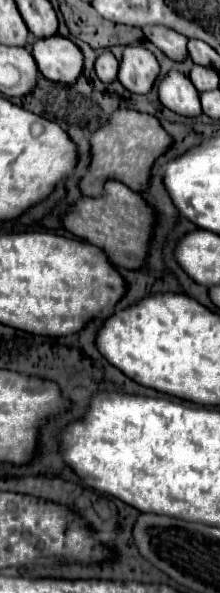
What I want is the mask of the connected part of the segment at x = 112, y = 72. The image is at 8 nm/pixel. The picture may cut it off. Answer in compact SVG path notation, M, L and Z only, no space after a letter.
M110 52L100 54L96 60L96 74L102 82L114 82L118 78L118 60Z

